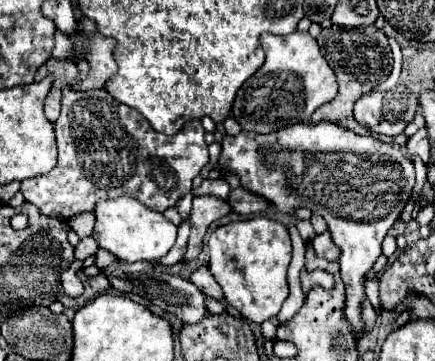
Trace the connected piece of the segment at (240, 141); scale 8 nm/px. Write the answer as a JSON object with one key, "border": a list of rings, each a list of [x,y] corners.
{"border":[[[318,122],[318,124],[296,124],[286,126],[272,134],[256,134],[242,130],[238,136],[224,136],[222,140],[222,154],[218,160],[220,168],[236,172],[242,180],[242,186],[264,196],[272,202],[280,212],[292,214],[296,208],[310,208],[318,212],[332,234],[334,244],[342,250],[340,258],[340,272],[346,284],[346,304],[344,316],[350,322],[352,334],[356,340],[364,336],[364,318],[362,318],[362,302],[366,300],[364,286],[368,282],[366,272],[372,270],[374,262],[382,254],[382,242],[392,224],[400,218],[404,206],[412,198],[412,190],[416,186],[414,164],[406,158],[406,154],[386,144],[374,136],[362,136],[348,128],[336,126],[334,122]]]}

